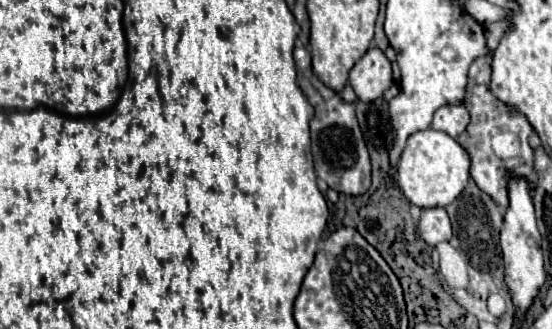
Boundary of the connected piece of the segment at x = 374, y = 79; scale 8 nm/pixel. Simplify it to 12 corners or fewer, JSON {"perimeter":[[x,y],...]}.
{"perimeter":[[371,47],[349,71],[365,103],[391,87],[391,61]]}

